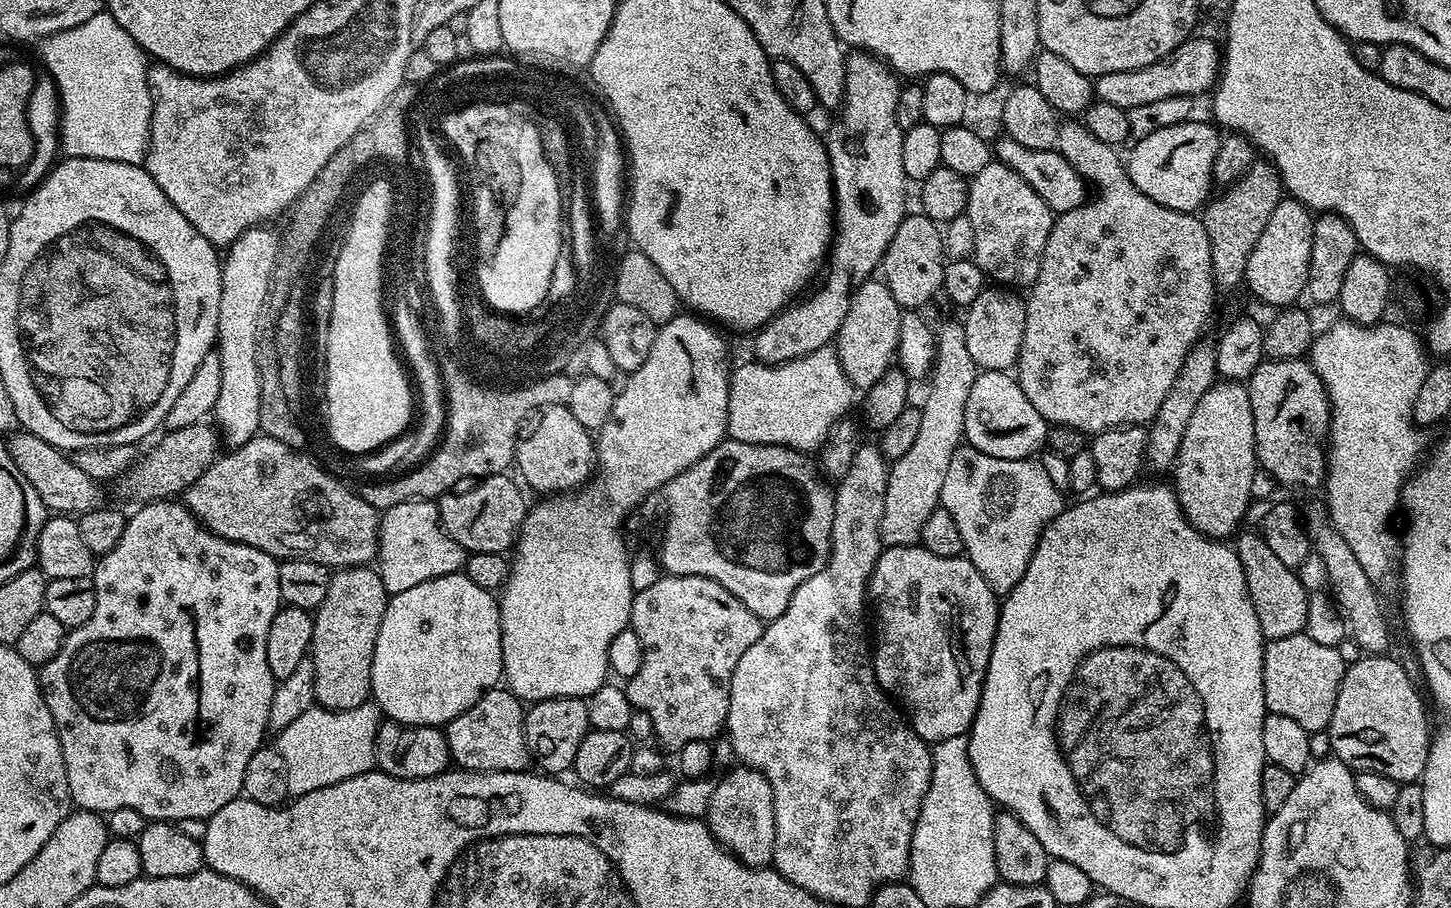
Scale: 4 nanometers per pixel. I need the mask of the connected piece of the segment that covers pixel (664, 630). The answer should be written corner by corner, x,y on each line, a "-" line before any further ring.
661,575
654,586
632,598
630,632
640,643
640,665
626,683
628,700
637,713
645,712
652,723
655,743
661,749
678,750
686,742
715,741
725,731
730,710
730,682
738,658
758,642
765,625
726,586
702,576

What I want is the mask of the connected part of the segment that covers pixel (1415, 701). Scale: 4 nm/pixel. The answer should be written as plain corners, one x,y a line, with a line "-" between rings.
1364,654
1360,660
1349,663
1338,690
1338,702
1334,702
1334,718
1330,718
1327,730
1332,743
1331,755
1356,772
1386,774
1386,778
1394,778
1400,785
1419,781
1426,770
1430,728
1424,700
1416,687
1417,681
1409,678
1395,655

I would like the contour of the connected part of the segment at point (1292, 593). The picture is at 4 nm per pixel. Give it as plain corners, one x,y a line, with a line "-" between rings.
1241,531
1235,537
1234,547
1242,562
1242,574
1246,574
1246,590
1250,594
1250,602
1254,602
1254,614
1258,614
1258,626
1265,641
1290,638
1304,632
1310,592
1299,580
1297,569
1283,564
1274,550
1266,546
1266,538
1259,531

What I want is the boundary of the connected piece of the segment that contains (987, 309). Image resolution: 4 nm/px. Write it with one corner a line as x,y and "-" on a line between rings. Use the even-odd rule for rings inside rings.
990,286
974,298
965,309
962,323
966,334
966,346
979,369
1000,368
1009,363
1021,350
1022,334
1025,332
1026,302
1015,291
1002,286
-
1020,296
1020,297
1018,297
-
1009,354
1009,356
1008,356

